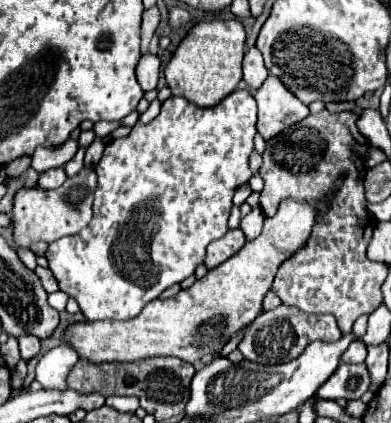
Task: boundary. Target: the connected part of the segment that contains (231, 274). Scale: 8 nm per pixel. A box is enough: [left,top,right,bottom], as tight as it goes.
[62,201,316,363]

